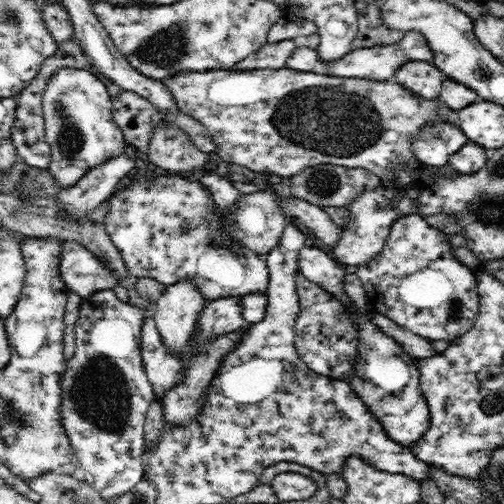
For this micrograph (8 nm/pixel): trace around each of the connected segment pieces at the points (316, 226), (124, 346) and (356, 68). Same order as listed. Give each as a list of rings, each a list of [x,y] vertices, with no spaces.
[[[290,196],[280,199],[282,213],[294,218],[300,218],[304,222],[309,232],[316,238],[317,243],[325,247],[329,252],[332,251],[336,242],[342,236],[342,227],[338,227],[332,218],[325,212],[323,207],[310,204],[310,202]]]
[[[101,290],[100,293],[94,294],[89,301],[93,307],[92,314],[81,313],[80,318],[78,317],[76,321],[76,336],[75,336],[75,353],[67,360],[66,370],[64,376],[62,376],[62,427],[70,439],[70,445],[72,445],[72,450],[76,453],[78,457],[79,475],[82,477],[83,481],[88,484],[92,490],[98,492],[102,498],[108,500],[108,498],[114,498],[114,496],[122,496],[132,490],[142,478],[144,478],[144,469],[142,466],[141,456],[145,450],[145,432],[144,424],[146,413],[149,410],[150,404],[157,400],[154,389],[152,388],[151,382],[146,374],[146,369],[144,368],[144,363],[142,362],[141,341],[142,341],[142,324],[146,317],[151,315],[151,310],[138,308],[138,306],[132,306],[129,302],[122,302],[118,299],[118,296],[114,294],[113,290]]]
[[[409,30],[407,33],[404,33],[404,36],[396,44],[353,49],[342,58],[342,61],[338,60],[332,65],[319,63],[318,70],[324,74],[344,78],[369,78],[375,81],[390,81],[394,79],[396,70],[402,64],[416,61],[431,63],[432,47],[428,45],[428,39],[422,33]]]

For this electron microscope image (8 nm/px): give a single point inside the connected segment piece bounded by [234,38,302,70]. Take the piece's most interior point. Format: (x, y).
(274, 56)

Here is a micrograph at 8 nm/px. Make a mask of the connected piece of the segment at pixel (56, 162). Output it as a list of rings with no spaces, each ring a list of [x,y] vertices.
[[[76,68],[56,71],[43,90],[42,106],[45,139],[51,148],[48,171],[56,177],[60,188],[72,186],[97,164],[123,151],[125,136],[114,123],[110,93],[96,73]]]

